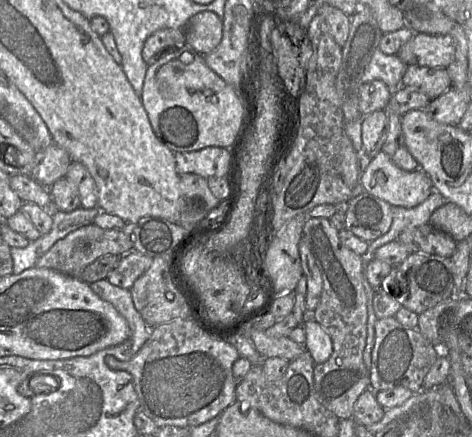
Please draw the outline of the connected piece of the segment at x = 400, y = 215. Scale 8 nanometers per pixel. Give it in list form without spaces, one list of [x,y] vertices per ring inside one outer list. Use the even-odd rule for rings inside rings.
[[[434,189],[430,196],[416,207],[405,208],[393,206],[393,220],[389,231],[374,241],[368,242],[368,250],[362,255],[362,259],[364,260],[364,270],[367,262],[374,258],[374,253],[378,248],[396,240],[399,234],[406,229],[428,224],[432,213],[446,201],[444,196],[438,190]]]

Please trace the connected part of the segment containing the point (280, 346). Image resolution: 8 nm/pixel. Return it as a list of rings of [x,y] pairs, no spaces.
[[[262,330],[250,331],[249,339],[263,359],[278,357],[293,361],[307,351],[289,337],[271,337]]]

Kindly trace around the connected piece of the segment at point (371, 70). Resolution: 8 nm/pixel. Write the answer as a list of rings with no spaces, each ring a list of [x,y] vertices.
[[[377,48],[364,70],[361,84],[381,80],[390,89],[396,89],[402,83],[406,68],[397,54],[387,55]]]

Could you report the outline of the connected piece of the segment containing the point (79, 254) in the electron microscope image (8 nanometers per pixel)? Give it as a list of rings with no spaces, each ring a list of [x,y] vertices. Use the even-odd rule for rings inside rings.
[[[92,223],[83,226],[57,241],[34,267],[48,268],[57,272],[80,277],[82,271],[96,259],[105,255],[125,255],[134,251],[133,245],[122,229],[102,229]]]

